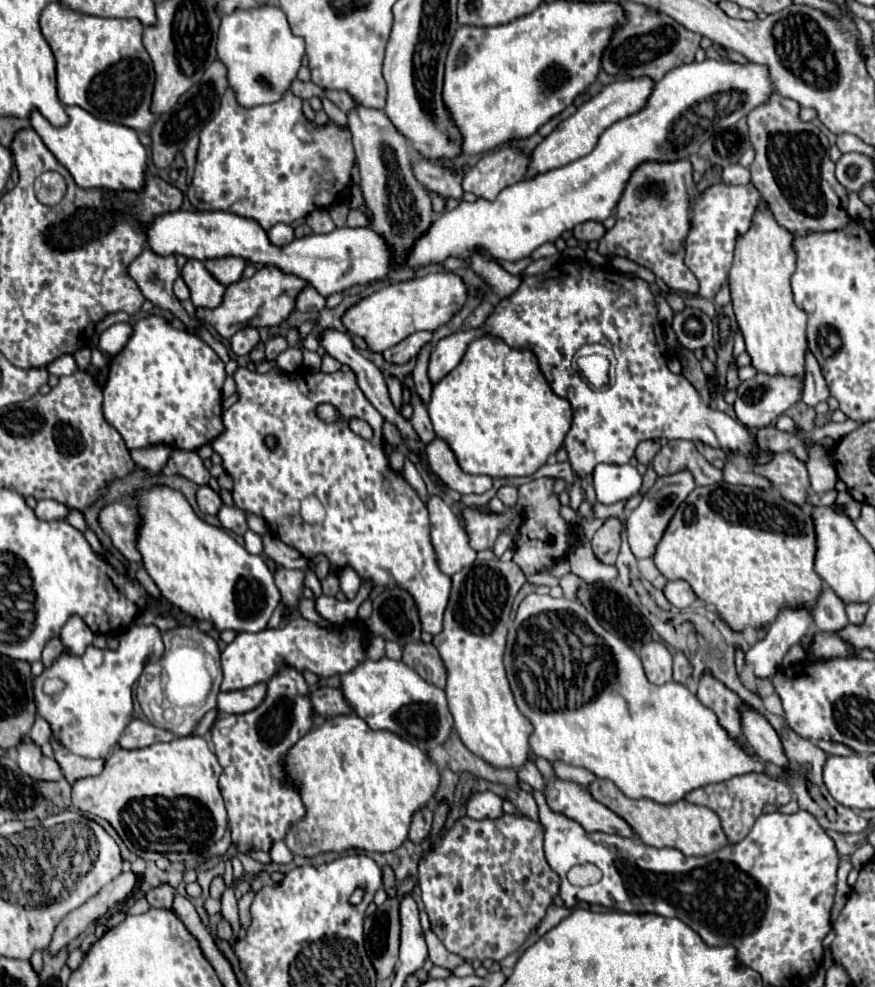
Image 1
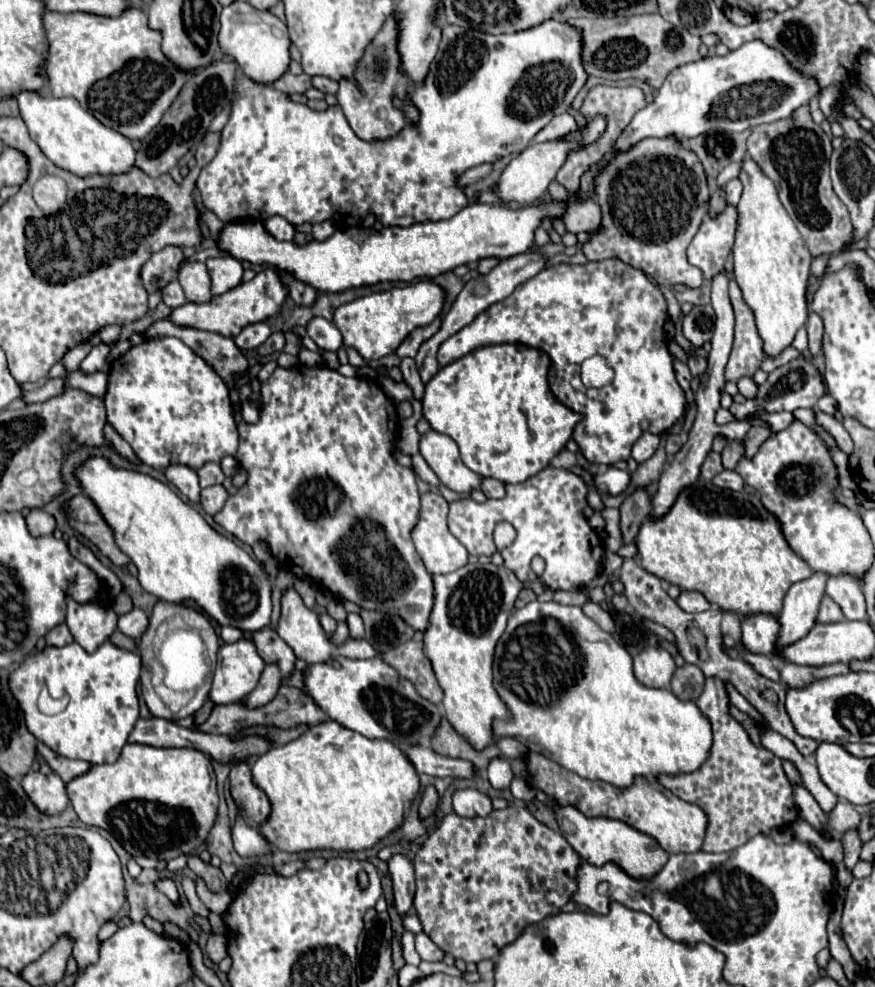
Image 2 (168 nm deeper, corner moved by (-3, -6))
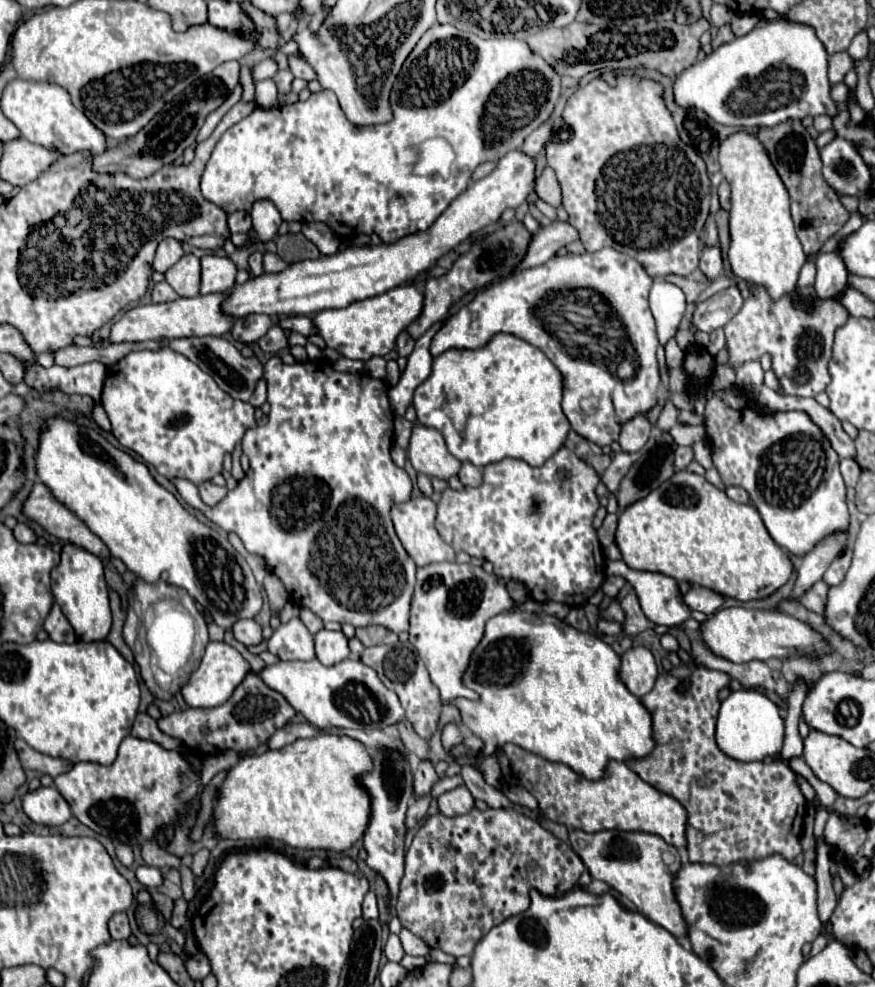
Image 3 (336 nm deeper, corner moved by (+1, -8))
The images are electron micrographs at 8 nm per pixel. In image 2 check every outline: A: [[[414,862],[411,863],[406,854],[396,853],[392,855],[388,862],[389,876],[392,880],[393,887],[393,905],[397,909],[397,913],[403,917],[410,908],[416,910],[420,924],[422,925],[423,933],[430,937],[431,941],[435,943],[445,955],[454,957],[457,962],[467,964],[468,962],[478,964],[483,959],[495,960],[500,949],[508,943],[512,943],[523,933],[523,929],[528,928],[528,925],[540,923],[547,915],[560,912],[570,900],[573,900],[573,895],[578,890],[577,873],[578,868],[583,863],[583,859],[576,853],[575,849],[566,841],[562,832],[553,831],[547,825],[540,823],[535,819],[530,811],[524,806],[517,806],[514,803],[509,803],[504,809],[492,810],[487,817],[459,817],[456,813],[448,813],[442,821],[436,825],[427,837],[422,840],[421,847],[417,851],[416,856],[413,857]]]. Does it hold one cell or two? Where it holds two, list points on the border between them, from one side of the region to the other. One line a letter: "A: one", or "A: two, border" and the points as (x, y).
A: two, border (413, 863), (414, 885), (413, 907)

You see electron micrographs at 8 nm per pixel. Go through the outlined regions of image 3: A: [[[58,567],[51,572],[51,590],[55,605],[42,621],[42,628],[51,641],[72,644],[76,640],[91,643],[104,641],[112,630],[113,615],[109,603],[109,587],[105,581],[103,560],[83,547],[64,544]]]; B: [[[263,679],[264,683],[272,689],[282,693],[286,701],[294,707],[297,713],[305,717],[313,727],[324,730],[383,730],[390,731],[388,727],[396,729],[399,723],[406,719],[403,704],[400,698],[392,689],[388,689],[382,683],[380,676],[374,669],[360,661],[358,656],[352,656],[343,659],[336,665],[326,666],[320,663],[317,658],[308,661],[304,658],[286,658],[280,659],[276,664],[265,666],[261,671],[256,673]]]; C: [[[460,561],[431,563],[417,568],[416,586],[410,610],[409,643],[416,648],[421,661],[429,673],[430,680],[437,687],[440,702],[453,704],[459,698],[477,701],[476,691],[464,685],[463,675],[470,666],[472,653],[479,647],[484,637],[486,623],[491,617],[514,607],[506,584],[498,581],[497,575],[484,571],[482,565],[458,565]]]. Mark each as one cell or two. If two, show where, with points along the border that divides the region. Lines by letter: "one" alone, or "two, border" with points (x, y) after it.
A: two, border (55, 604), (59, 606), (77, 639)
B: one
C: one

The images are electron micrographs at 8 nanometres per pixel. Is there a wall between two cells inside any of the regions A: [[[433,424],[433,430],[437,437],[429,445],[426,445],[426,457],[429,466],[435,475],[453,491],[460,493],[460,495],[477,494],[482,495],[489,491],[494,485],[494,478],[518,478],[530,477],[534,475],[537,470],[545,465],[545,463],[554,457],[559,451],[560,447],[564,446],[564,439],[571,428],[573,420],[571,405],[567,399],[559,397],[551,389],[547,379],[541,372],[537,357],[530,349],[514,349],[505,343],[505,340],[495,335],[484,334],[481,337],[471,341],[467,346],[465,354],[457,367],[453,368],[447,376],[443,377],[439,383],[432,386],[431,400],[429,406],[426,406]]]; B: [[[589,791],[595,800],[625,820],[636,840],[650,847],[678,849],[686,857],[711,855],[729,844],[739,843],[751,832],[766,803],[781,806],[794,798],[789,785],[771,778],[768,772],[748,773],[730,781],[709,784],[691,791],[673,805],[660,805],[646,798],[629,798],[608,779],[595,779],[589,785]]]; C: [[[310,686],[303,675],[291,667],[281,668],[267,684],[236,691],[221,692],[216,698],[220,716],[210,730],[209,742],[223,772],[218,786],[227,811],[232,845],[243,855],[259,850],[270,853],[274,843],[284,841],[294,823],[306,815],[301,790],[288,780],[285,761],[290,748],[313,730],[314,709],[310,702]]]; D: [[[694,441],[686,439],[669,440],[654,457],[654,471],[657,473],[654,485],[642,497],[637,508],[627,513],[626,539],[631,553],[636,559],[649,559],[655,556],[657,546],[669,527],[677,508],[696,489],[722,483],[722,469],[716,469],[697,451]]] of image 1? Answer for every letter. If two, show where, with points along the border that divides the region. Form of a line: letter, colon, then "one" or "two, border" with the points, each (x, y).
A: two, border (437, 437), (448, 446), (454, 455), (456, 463), (465, 472), (487, 474), (493, 478)
B: two, border (685, 800), (710, 808), (718, 816), (725, 837), (730, 843)
C: two, border (266, 684), (264, 697), (256, 707), (246, 712), (220, 714)
D: two, border (658, 478), (686, 470), (696, 485)

